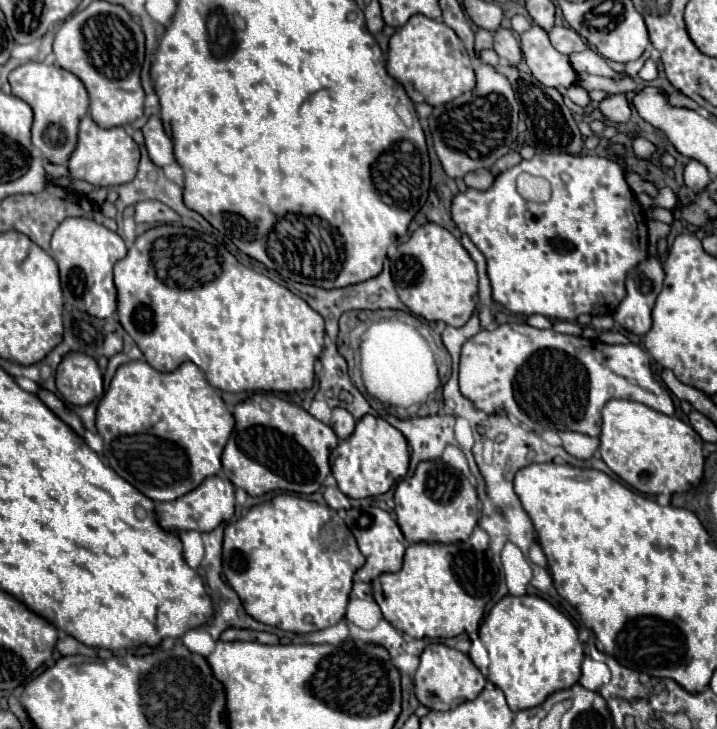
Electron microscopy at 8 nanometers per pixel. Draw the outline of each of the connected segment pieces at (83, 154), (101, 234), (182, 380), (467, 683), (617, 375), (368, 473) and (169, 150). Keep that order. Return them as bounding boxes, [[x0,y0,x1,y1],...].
[[69,114,141,186],[49,218,127,318],[97,360,233,502],[415,644,487,710],[459,322,675,438],[331,416,409,498],[143,116,175,166]]

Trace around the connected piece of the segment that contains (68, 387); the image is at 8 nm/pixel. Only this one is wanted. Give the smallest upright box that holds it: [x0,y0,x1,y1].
[57,352,103,406]

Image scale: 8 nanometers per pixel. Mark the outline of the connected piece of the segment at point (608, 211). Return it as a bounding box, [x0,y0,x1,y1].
[451,154,649,322]

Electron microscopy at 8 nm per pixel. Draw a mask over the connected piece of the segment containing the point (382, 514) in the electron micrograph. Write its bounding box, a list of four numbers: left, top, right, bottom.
[341,506,407,583]

